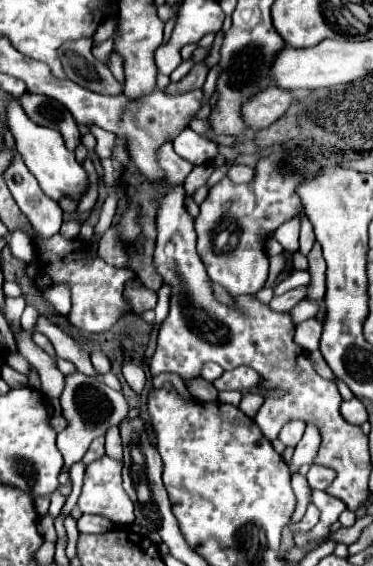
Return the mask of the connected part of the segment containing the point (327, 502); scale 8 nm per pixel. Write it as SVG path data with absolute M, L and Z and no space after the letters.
M314 490L312 502L320 510L320 522L314 530L298 532L293 536L294 542L298 546L304 546L304 544L320 540L320 538L328 538L330 524L334 524L338 520L338 516L346 510L346 506L344 506L344 502L340 502L340 498L332 498L328 492L320 492L320 490Z

